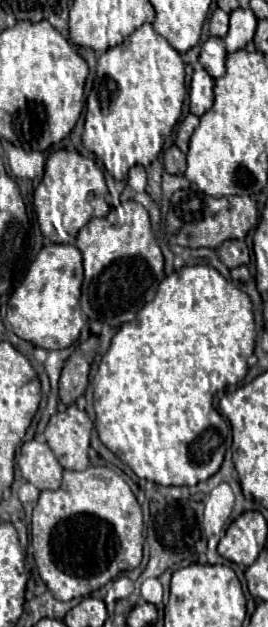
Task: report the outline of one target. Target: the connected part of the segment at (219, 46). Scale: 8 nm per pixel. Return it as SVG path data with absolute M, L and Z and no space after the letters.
M208 38L200 50L200 64L204 66L206 72L210 72L210 76L220 78L226 72L224 62L226 62L224 40L222 38Z

